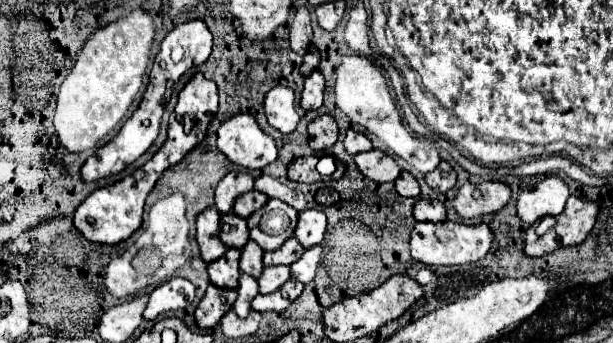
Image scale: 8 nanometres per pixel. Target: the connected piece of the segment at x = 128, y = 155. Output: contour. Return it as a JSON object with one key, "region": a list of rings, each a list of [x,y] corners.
{"region":[[[155,60],[153,70],[149,74],[149,86],[147,86],[147,90],[143,94],[143,100],[139,104],[139,108],[125,122],[125,126],[121,128],[121,132],[117,134],[115,140],[111,140],[109,144],[101,146],[93,156],[89,156],[89,160],[81,168],[83,182],[95,182],[95,180],[119,174],[119,172],[123,172],[129,164],[133,164],[139,156],[143,156],[149,150],[149,146],[159,136],[159,122],[161,122],[161,112],[163,112],[163,98],[167,94],[167,80],[169,80],[167,72],[161,68],[159,60]]]}

